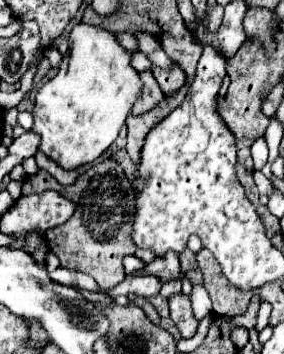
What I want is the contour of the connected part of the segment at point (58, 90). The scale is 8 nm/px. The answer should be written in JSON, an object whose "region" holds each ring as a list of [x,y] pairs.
{"region":[[[79,22],[69,34],[69,46],[69,54],[63,58],[57,76],[45,82],[37,92],[31,126],[31,132],[41,138],[39,150],[47,158],[55,160],[63,170],[75,170],[83,164],[91,164],[93,160],[97,160],[115,142],[127,114],[141,94],[139,74],[129,64],[131,54],[117,42],[115,34]]]}

